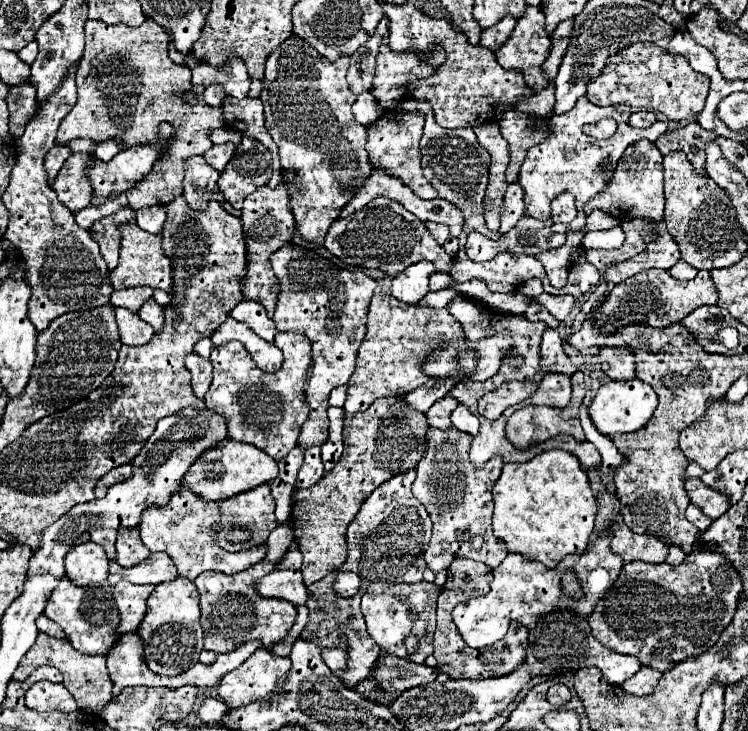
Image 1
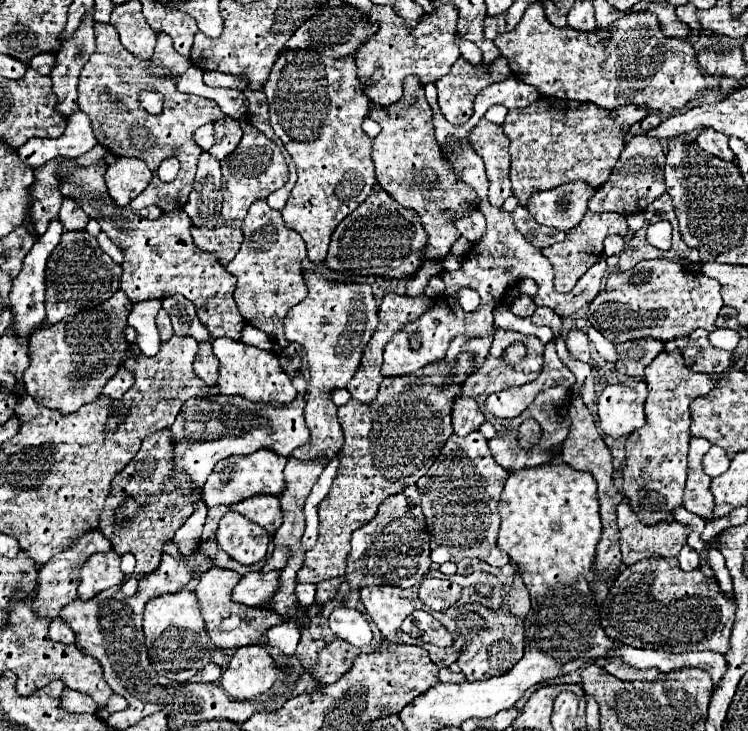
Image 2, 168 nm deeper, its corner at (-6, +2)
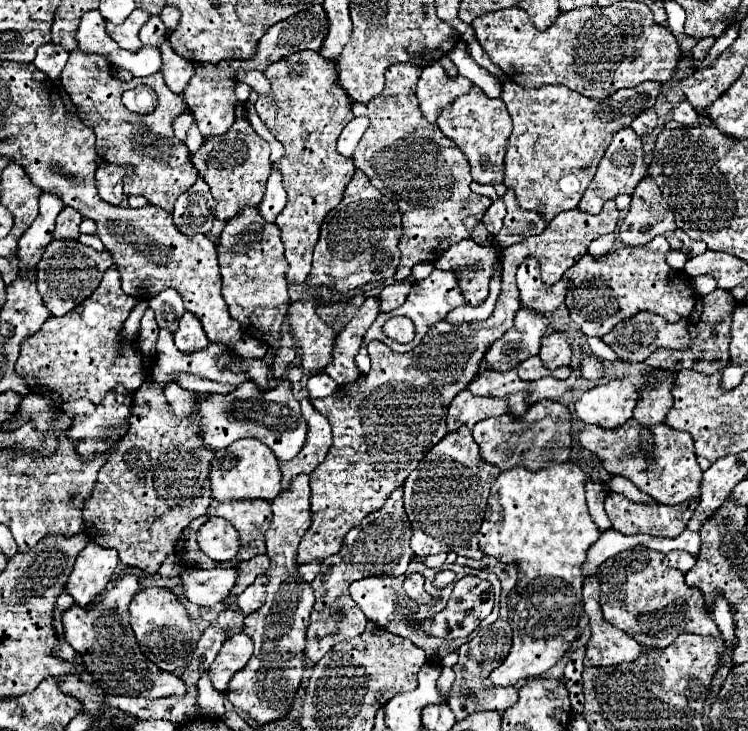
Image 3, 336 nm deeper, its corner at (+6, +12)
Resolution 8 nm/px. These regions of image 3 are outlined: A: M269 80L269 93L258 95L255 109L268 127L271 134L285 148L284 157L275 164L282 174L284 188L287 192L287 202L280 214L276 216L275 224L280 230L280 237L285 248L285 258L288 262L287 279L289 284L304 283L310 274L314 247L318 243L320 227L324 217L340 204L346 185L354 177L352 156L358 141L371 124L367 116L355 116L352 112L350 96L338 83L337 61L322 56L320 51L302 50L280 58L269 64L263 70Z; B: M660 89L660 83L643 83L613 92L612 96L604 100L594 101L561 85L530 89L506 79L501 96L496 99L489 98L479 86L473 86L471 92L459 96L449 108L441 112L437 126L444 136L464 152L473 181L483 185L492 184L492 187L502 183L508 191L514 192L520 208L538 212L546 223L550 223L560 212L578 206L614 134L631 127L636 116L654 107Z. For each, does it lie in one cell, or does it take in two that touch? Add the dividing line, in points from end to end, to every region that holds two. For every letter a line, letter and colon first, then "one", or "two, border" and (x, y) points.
A: two, border (355, 117), (341, 130), (336, 143), (336, 148), (351, 159)
B: two, border (499, 98), (503, 101), (512, 122), (503, 157), (503, 180), (500, 182)

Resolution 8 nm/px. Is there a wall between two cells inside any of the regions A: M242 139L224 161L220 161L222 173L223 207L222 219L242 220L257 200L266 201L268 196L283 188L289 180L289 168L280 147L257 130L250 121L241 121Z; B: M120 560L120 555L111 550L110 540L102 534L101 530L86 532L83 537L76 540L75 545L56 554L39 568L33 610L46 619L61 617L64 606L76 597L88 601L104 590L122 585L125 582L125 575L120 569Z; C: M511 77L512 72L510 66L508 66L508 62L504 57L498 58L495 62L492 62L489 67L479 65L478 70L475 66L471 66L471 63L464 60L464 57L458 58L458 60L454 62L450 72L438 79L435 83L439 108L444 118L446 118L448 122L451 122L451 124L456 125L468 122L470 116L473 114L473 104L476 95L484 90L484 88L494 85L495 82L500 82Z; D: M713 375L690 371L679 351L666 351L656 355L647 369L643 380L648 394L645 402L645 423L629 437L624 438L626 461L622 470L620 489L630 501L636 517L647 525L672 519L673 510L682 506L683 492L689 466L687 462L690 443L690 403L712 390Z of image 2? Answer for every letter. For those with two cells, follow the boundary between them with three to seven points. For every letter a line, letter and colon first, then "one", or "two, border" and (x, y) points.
A: one
B: two, border (110, 550), (94, 553), (80, 567), (80, 578), (76, 589), (77, 596)
C: one
D: one

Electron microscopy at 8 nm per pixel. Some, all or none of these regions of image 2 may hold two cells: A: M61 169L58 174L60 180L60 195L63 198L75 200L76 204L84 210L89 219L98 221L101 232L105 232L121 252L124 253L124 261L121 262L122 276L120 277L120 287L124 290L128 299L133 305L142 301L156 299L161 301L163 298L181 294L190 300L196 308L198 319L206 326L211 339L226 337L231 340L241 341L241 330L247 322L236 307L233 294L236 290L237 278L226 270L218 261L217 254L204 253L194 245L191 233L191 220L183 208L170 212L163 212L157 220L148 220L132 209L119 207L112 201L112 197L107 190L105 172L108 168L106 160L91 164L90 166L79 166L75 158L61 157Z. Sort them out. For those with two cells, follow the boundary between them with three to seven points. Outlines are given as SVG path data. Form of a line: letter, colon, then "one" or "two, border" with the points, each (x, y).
A: one

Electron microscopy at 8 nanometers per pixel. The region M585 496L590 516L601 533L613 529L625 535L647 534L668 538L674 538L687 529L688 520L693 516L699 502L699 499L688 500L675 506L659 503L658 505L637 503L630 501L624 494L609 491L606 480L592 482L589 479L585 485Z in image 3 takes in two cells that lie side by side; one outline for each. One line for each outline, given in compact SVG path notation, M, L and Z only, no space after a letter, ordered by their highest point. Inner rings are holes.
M588 479L586 482L585 496L589 513L601 533L612 529L612 523L610 523L605 511L605 500L608 493L609 486L607 486L606 480L592 482L592 480Z
M609 491L605 500L605 511L608 515L612 529L625 535L647 534L654 537L674 538L684 529L687 529L688 520L693 516L698 507L699 499L684 501L675 506L659 504L647 505L630 501L626 495Z

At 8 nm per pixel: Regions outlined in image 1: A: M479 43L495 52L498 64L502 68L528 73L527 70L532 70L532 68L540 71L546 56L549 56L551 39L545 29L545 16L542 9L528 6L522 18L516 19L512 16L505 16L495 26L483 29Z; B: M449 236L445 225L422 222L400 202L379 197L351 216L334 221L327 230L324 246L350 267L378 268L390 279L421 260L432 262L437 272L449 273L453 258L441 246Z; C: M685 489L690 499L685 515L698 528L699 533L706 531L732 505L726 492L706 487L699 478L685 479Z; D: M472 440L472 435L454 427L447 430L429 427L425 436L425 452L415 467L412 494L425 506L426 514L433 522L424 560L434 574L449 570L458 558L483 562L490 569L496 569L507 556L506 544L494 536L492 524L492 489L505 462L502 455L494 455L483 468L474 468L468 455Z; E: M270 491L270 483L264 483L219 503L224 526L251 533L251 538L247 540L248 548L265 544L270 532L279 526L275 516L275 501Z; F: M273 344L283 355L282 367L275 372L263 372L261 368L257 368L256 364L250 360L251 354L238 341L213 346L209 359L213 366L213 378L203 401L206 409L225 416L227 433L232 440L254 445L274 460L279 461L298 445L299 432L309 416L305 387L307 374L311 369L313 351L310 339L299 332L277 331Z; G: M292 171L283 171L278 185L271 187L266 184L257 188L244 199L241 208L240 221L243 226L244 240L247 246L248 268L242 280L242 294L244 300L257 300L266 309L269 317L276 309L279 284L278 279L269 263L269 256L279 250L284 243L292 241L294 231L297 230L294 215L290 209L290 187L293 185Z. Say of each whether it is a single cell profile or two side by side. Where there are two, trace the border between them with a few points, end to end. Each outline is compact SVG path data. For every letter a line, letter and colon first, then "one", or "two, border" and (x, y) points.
A: two, border (517, 19), (509, 37), (495, 52)
B: two, border (425, 222), (425, 227), (440, 245)
C: two, border (690, 503), (693, 503), (712, 521)
D: one
E: one
F: one
G: one

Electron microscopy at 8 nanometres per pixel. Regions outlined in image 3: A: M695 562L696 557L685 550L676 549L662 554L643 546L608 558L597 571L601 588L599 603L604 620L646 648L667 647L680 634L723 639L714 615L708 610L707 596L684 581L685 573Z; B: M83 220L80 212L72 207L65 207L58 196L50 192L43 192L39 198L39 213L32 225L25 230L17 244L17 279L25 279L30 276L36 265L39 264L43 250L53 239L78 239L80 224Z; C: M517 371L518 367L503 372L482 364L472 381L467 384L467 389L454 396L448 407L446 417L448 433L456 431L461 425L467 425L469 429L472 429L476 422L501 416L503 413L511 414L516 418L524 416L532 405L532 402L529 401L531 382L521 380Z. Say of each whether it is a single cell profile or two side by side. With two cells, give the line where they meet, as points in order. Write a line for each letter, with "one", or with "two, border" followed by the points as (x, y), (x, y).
A: two, border (667, 554), (668, 563), (684, 573)
B: two, border (64, 206), (55, 217), (53, 238)
C: two, border (466, 389), (475, 395), (500, 398), (506, 405), (507, 412)

